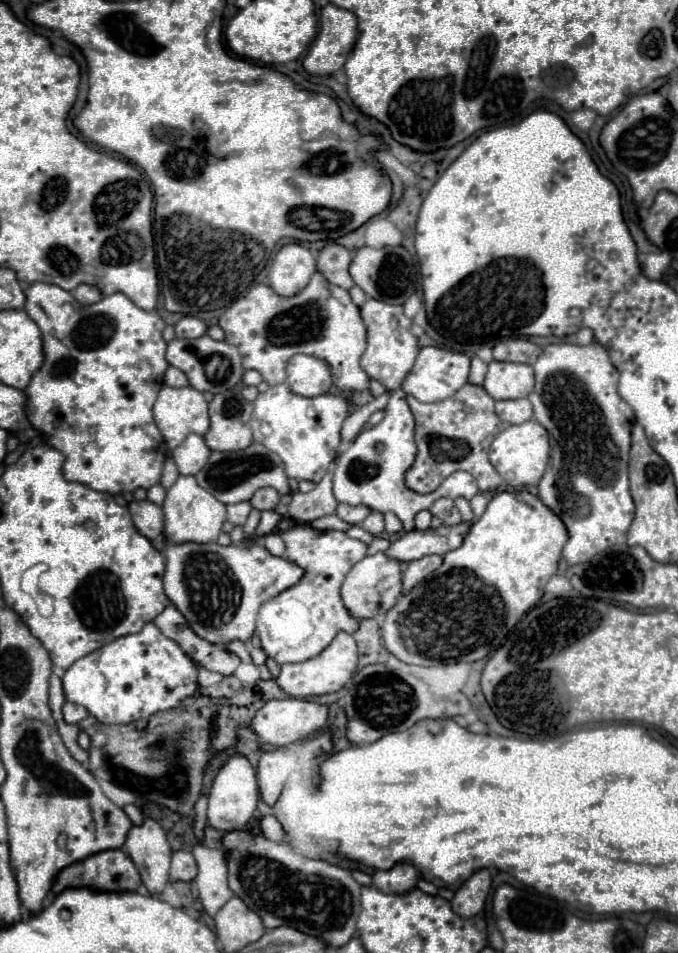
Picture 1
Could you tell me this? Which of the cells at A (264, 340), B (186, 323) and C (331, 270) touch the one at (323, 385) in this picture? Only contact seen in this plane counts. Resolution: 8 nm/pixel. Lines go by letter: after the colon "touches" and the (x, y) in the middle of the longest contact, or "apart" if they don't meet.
A: touches (315, 358)
B: apart
C: apart

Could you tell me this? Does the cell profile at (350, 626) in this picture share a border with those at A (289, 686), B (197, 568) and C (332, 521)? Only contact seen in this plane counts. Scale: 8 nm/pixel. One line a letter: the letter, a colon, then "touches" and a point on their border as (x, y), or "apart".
A: touches (321, 651)
B: touches (281, 591)
C: touches (326, 528)

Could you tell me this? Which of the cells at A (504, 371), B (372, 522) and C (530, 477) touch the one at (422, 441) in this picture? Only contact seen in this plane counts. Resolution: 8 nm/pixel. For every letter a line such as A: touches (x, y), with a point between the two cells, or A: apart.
A: touches (487, 393)
B: apart
C: touches (491, 461)

